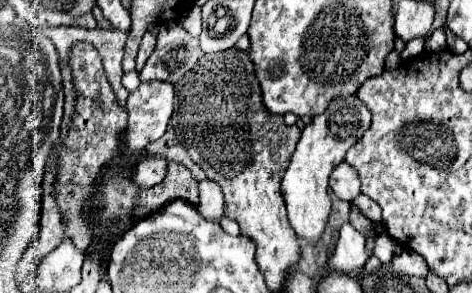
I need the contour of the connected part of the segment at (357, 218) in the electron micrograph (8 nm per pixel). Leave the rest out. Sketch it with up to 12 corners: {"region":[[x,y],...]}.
{"region":[[351,206],[349,220],[365,236],[367,254],[373,254],[373,222]]}

